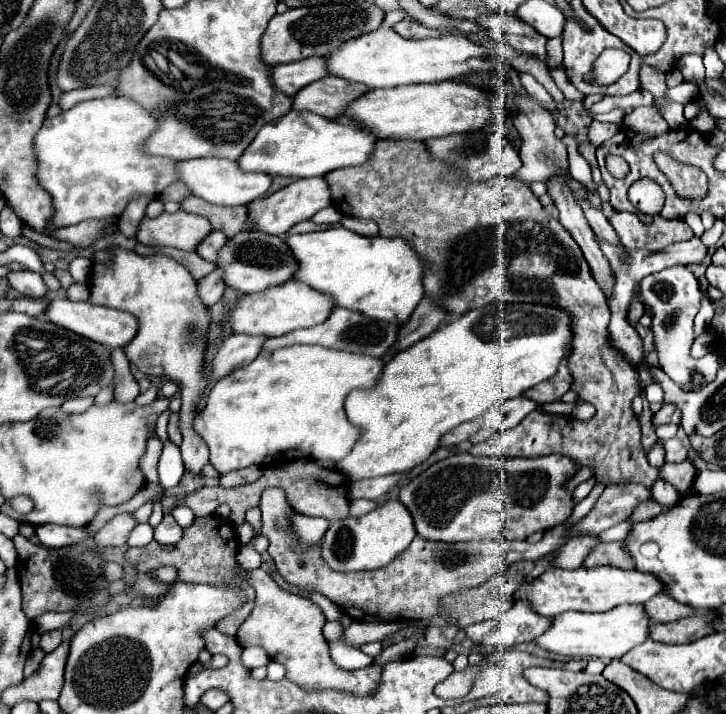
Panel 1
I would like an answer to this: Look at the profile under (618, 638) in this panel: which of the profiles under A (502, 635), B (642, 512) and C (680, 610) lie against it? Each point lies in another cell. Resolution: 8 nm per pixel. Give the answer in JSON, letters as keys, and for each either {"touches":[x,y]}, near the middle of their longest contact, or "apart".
{"A":{"touches":[545,630]},"B":"apart","C":{"touches":[646,613]}}

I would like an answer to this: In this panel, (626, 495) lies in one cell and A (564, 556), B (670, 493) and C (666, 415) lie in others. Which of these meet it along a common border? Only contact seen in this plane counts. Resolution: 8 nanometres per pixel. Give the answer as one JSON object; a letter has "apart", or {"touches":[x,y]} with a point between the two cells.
{"A":{"touches":[582,535]},"B":{"touches":[652,492]},"C":"apart"}

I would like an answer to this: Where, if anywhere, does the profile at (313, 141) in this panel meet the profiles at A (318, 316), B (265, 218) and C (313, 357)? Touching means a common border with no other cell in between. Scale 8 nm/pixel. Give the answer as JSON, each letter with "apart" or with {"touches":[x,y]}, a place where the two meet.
{"A":"apart","B":{"touches":[309,177]},"C":"apart"}

